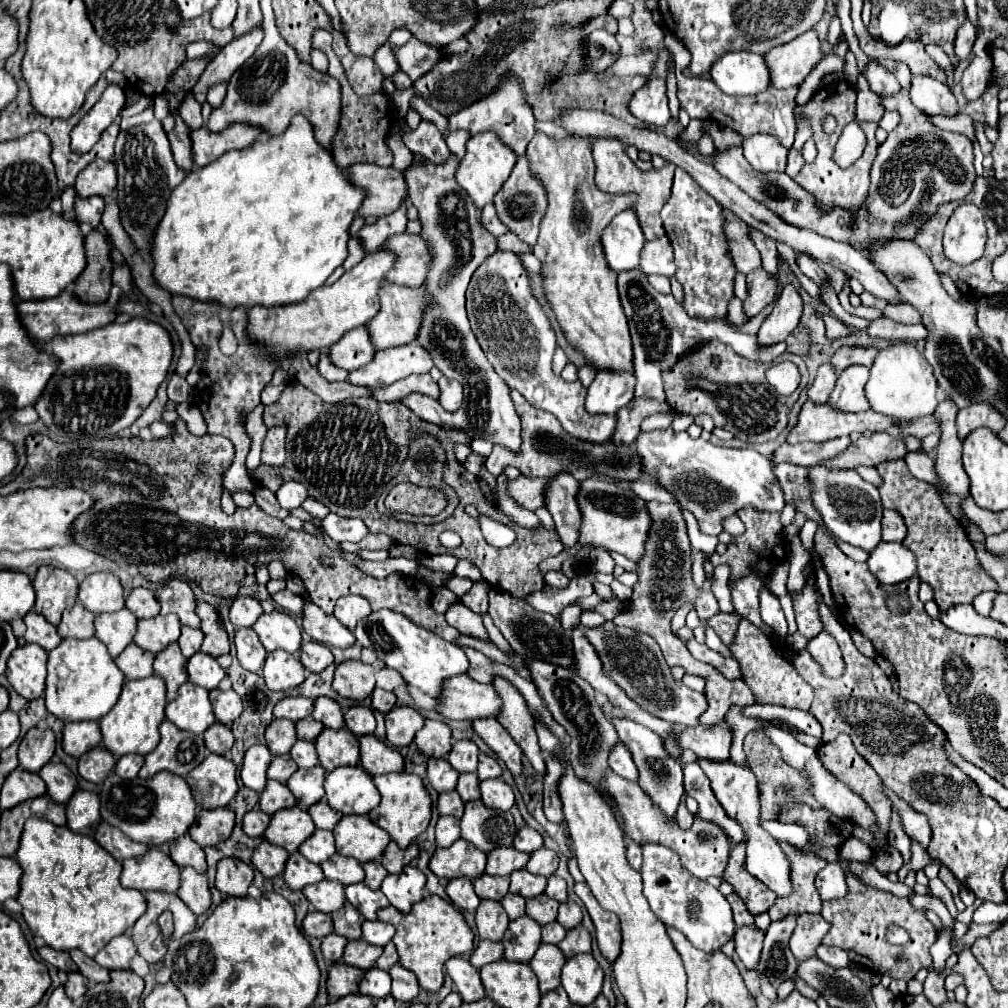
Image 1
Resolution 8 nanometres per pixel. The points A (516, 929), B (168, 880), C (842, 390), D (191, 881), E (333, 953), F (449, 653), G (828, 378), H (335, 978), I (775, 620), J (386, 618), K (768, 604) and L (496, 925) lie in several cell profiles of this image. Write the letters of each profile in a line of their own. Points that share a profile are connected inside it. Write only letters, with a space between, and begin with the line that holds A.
A
B
C
D
E
F J
G
H
I K
L

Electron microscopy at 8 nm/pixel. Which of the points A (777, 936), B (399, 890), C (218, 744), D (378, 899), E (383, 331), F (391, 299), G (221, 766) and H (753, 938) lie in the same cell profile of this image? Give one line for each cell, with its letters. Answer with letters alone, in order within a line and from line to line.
A
B
C
D
E F
G
H

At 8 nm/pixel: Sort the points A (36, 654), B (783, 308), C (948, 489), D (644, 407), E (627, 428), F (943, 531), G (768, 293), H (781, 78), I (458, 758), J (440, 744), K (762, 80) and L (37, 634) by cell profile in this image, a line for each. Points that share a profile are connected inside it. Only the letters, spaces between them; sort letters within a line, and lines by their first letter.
A
B
C
D E
F
G
H
I
J
K
L

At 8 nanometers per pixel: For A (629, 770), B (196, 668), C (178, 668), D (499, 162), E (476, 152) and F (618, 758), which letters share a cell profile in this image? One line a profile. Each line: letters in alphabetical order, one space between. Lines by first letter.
A F
B
C
D E

